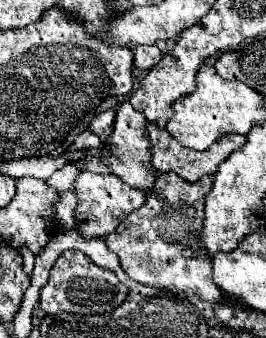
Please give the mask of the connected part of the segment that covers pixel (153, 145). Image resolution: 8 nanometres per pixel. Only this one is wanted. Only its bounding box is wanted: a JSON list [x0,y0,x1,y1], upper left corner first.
[148,123,246,181]

